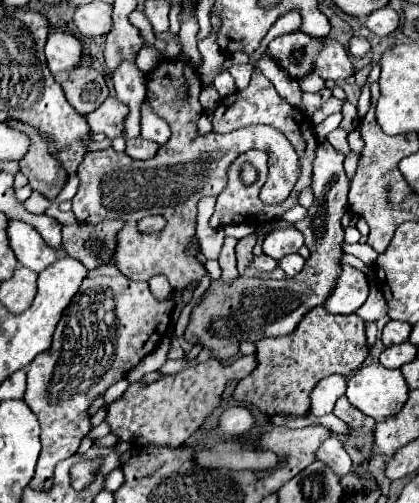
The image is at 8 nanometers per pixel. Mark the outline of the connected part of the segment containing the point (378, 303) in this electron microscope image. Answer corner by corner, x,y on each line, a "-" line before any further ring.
370,286
370,296
366,300
366,304
356,312
360,318
364,318
366,322
376,322
380,318
386,318
388,316
388,306
384,302
384,296
382,292
378,290
378,286

